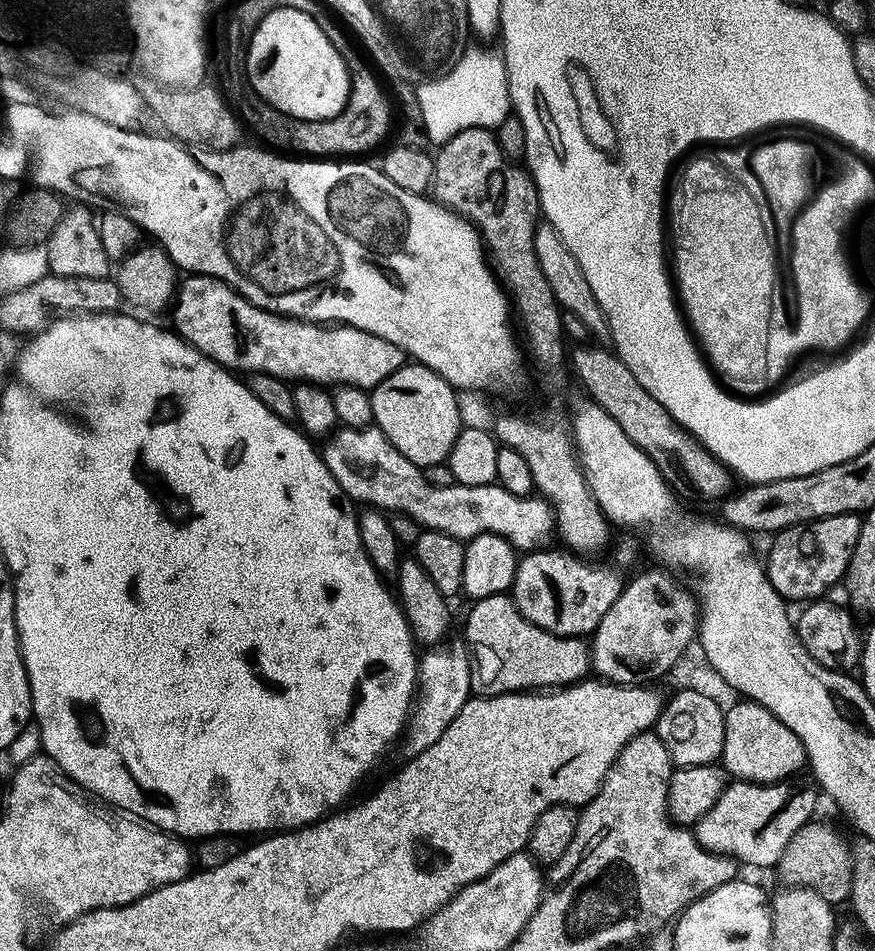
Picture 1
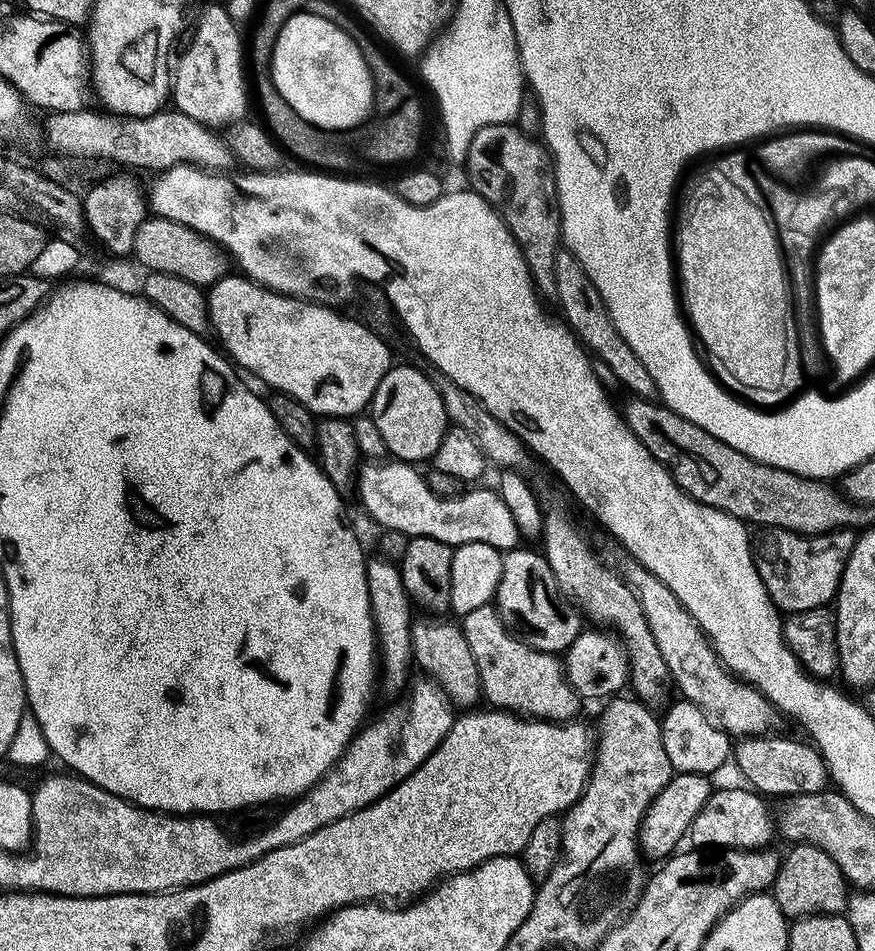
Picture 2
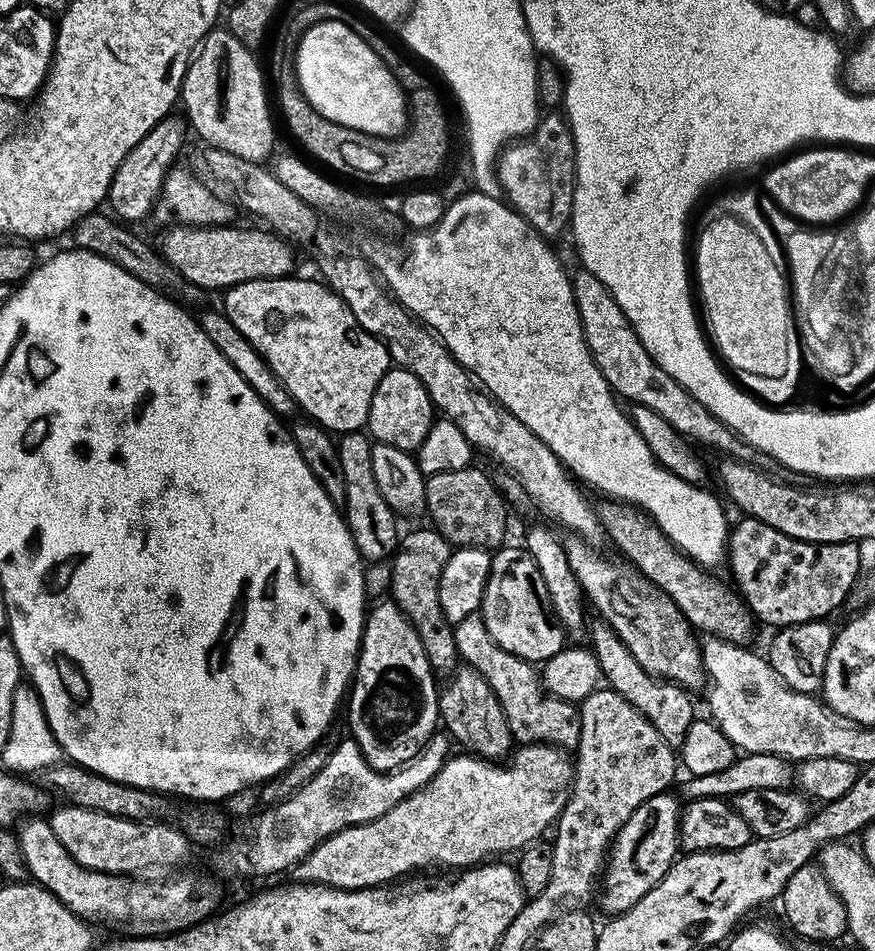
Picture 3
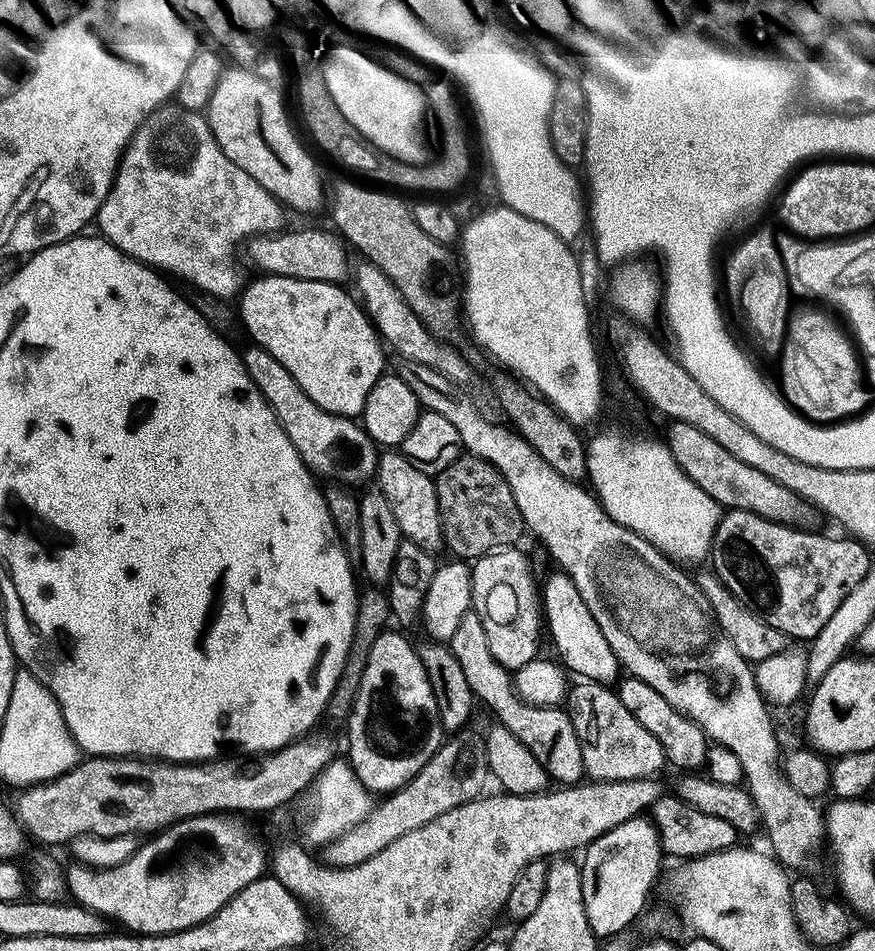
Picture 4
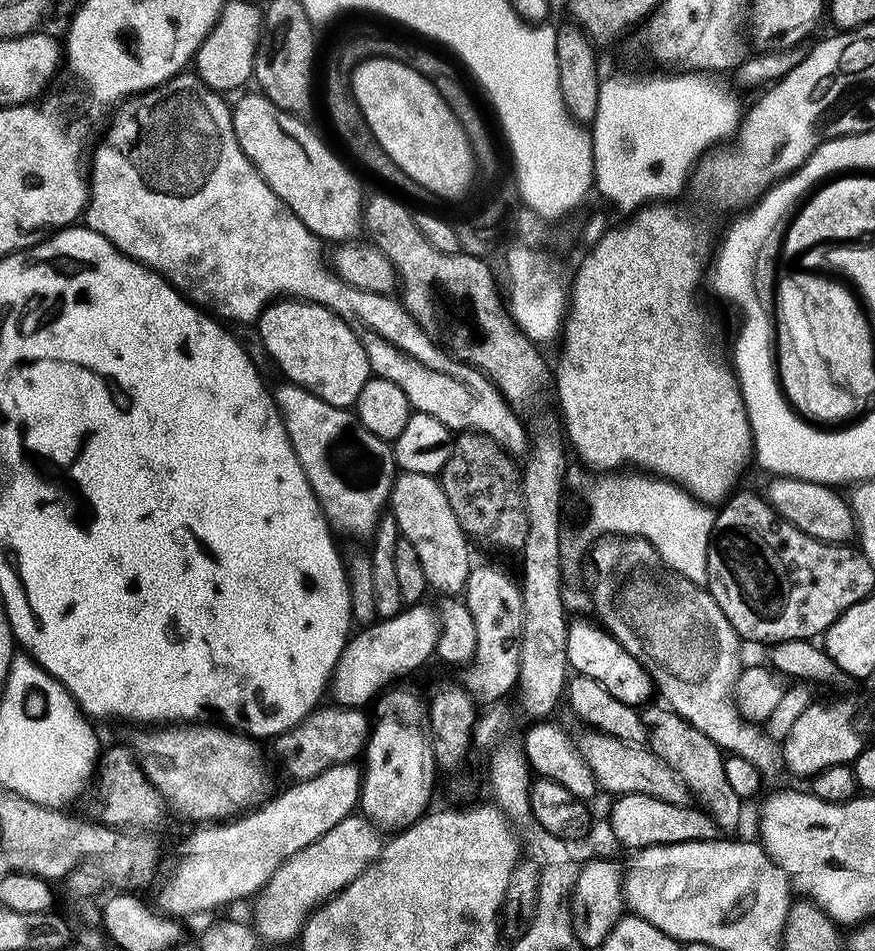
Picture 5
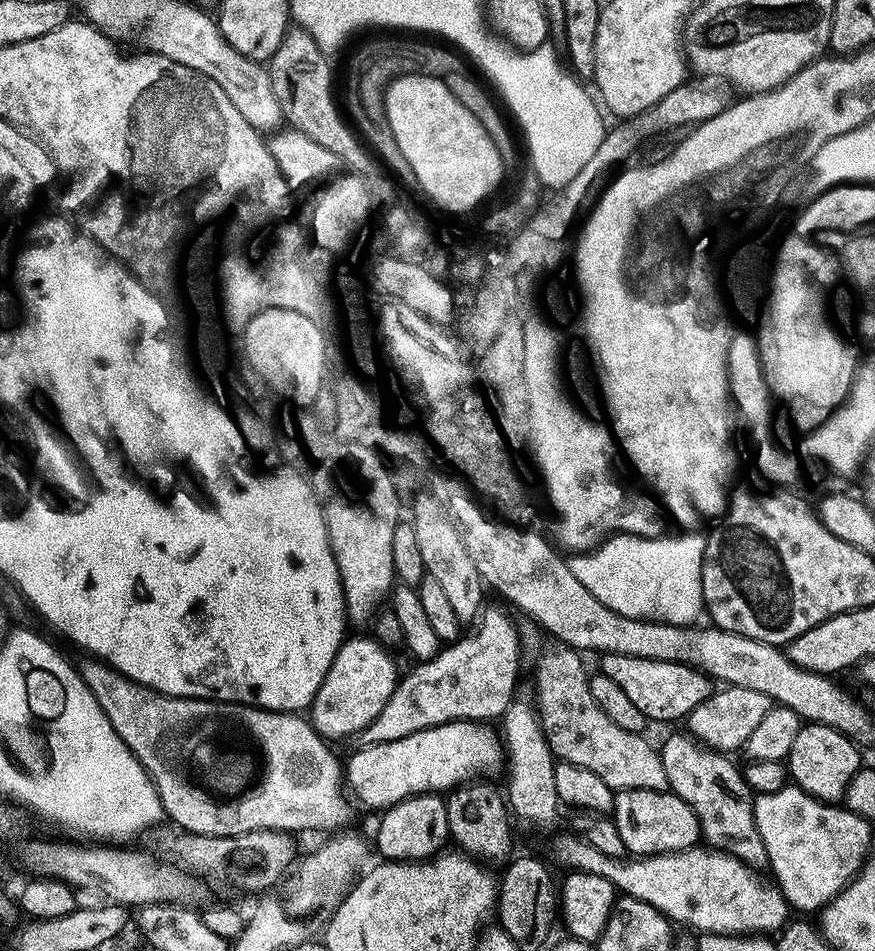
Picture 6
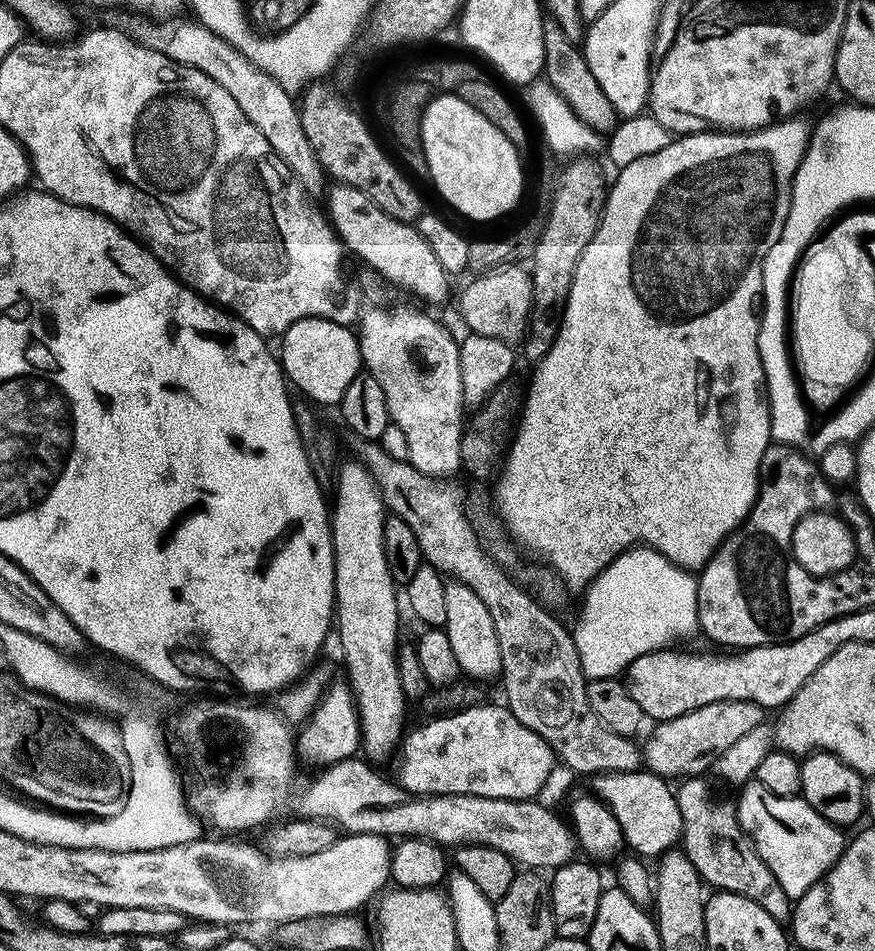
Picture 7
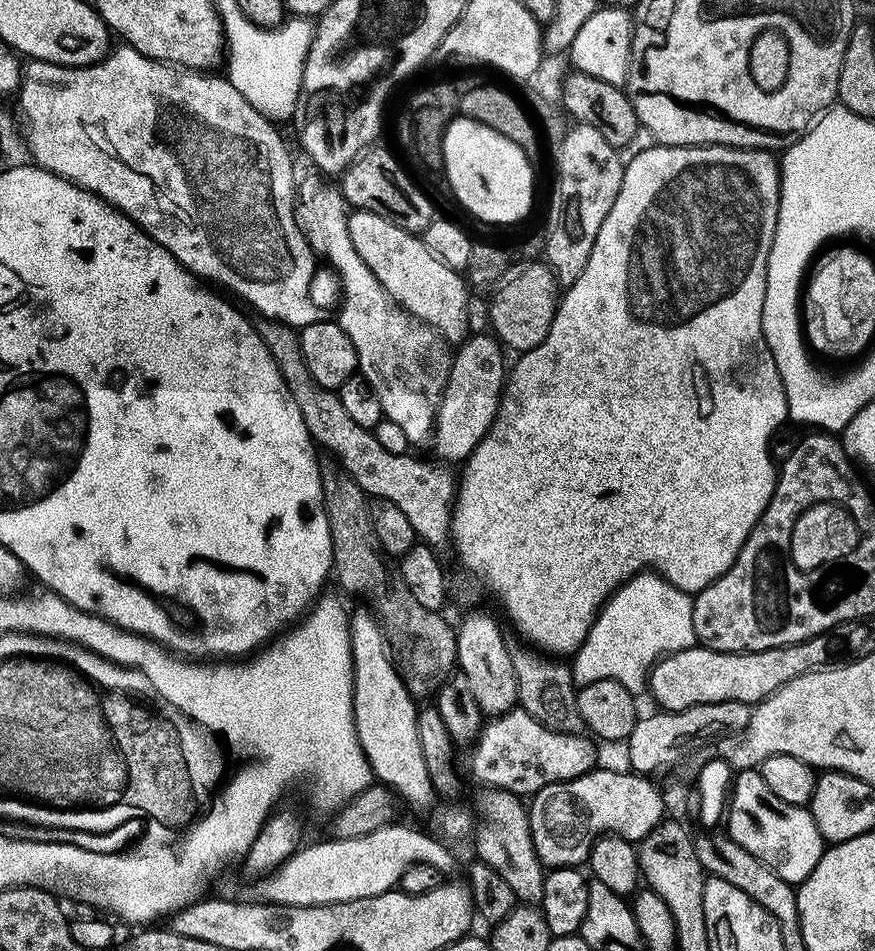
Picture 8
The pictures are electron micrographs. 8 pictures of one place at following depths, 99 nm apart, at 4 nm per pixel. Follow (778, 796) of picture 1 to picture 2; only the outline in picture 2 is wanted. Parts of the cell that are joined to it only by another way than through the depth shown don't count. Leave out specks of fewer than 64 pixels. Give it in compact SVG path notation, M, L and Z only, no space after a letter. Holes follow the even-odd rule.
M717 788L706 806L698 810L698 818L694 818L690 829L690 840L700 850L767 849L774 837L774 816L771 811L768 813L767 803L769 801L755 790Z

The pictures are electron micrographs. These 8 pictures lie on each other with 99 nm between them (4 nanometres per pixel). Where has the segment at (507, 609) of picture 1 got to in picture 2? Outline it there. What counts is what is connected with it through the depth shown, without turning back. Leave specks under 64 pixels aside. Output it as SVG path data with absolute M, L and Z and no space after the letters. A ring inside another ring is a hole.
M491 603L464 614L462 627L466 634L466 642L470 642L470 654L474 654L474 662L478 666L478 678L483 695L492 703L489 705L534 720L568 722L579 717L576 715L580 712L582 701L576 689L568 685L568 675L564 673L559 655L530 647L527 642L521 640L516 633L505 626L504 619Z

